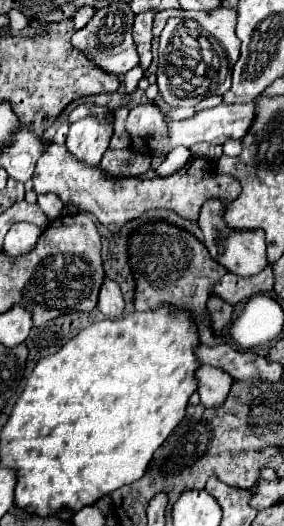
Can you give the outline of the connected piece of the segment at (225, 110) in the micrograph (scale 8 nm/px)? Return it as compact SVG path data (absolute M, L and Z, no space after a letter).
M256 100L246 104L218 104L216 108L202 110L194 114L194 118L178 120L178 122L164 122L164 112L156 104L140 104L130 110L130 116L126 120L126 130L132 138L132 148L146 156L162 154L166 156L176 146L192 146L198 142L210 142L210 144L224 144L226 140L242 140L246 132L250 130L254 118L256 118Z

